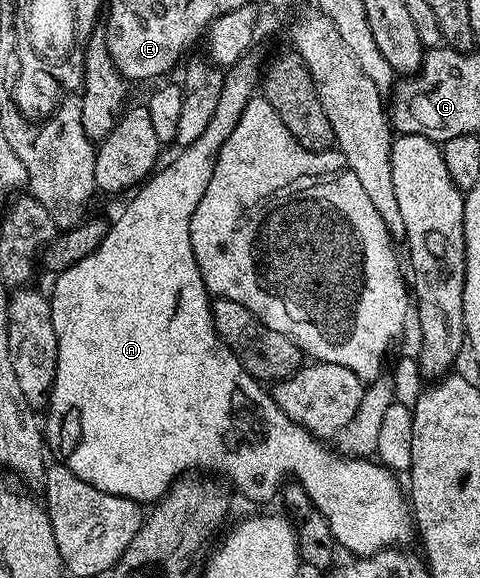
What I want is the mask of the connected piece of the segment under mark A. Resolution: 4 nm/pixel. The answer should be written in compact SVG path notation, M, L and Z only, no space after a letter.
M246 54L241 61L228 69L225 72L223 94L219 94L215 115L211 117L211 123L207 125L207 130L203 130L203 134L199 134L199 138L195 138L195 142L184 145L180 149L181 153L166 168L158 167L153 175L136 189L137 197L122 210L121 217L117 221L113 220L108 225L108 232L94 253L88 254L87 258L76 262L54 279L57 281L53 284L49 305L51 306L51 322L55 326L59 354L55 366L55 382L53 389L49 391L47 401L47 413L49 412L47 440L50 445L58 444L63 451L69 452L68 466L74 474L83 478L83 482L95 486L95 490L131 498L142 506L149 506L160 500L178 478L192 473L194 470L200 470L205 474L225 472L224 479L234 489L237 487L253 504L261 504L264 500L271 499L273 491L277 492L281 485L292 478L296 483L301 484L314 509L326 519L326 524L330 527L330 534L340 547L342 544L347 551L354 552L352 555L357 558L374 556L385 548L408 545L405 543L411 538L414 539L415 536L411 508L407 503L407 496L402 485L401 488L397 485L398 477L380 462L374 462L369 458L350 458L344 454L338 454L332 447L324 448L321 445L324 443L318 437L311 435L303 426L291 422L277 408L272 395L266 389L265 392L261 389L264 388L262 381L247 374L247 370L243 370L239 358L235 358L232 350L219 338L213 325L211 297L205 288L203 274L195 262L195 254L191 250L191 214L195 214L195 206L199 206L199 198L203 198L203 193L207 191L207 182L211 182L211 174L215 174L215 162L219 158L219 150L223 150L223 142L227 142L227 138L231 138L231 130L235 130L235 126L239 126L239 118L243 114L247 102L252 100L258 91L262 79L262 65L260 63L257 65L253 54Z

